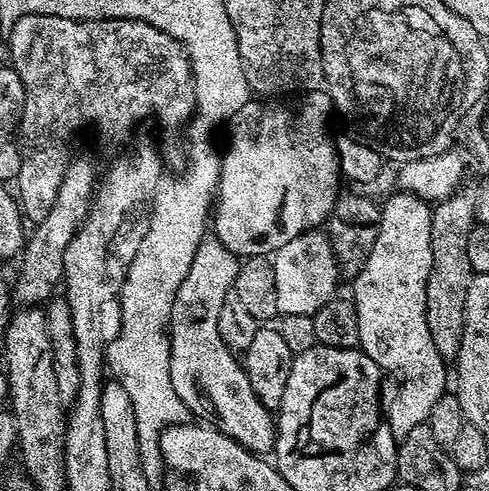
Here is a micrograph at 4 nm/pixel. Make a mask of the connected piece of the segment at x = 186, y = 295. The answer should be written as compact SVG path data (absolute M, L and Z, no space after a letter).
M208 236L198 244L198 252L194 252L194 260L190 264L190 272L186 272L186 280L182 280L182 284L178 284L178 292L172 301L170 308L170 316L168 317L167 331L168 331L168 348L170 350L170 384L174 386L174 392L178 396L178 400L184 405L185 411L189 415L197 414L197 419L207 420L211 425L215 426L226 436L236 439L236 443L240 446L245 446L247 450L253 452L268 452L273 449L276 441L276 423L274 421L273 411L267 410L264 405L258 400L258 396L254 396L254 388L250 388L250 380L246 376L241 359L235 353L228 349L227 345L219 336L219 316L221 310L224 309L226 303L230 298L230 291L232 290L232 281L238 276L238 268L240 267L241 259L235 254L231 254L221 242L217 242L215 237Z

